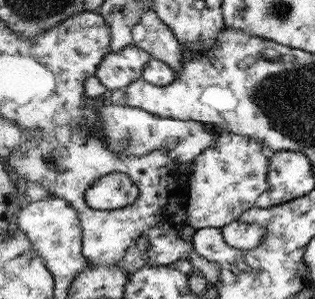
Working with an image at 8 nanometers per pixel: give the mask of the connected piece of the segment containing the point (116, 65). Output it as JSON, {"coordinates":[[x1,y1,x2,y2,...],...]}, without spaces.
{"coordinates":[[135,43,121,52,112,52,100,65,97,79,110,91,124,89,143,79,144,71,155,57]]}

